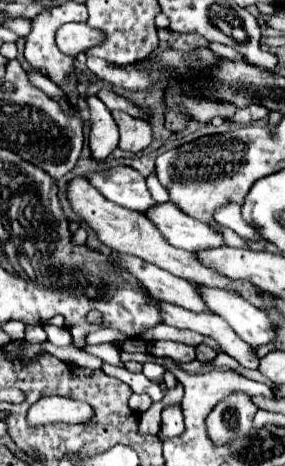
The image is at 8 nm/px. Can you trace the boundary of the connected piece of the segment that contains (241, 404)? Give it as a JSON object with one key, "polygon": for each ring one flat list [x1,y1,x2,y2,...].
{"polygon":[[234,391,226,395,208,415,208,435,214,439,214,443,226,443,228,439,234,439,236,433,248,433,252,431,256,411,258,407,252,403,248,393]]}

